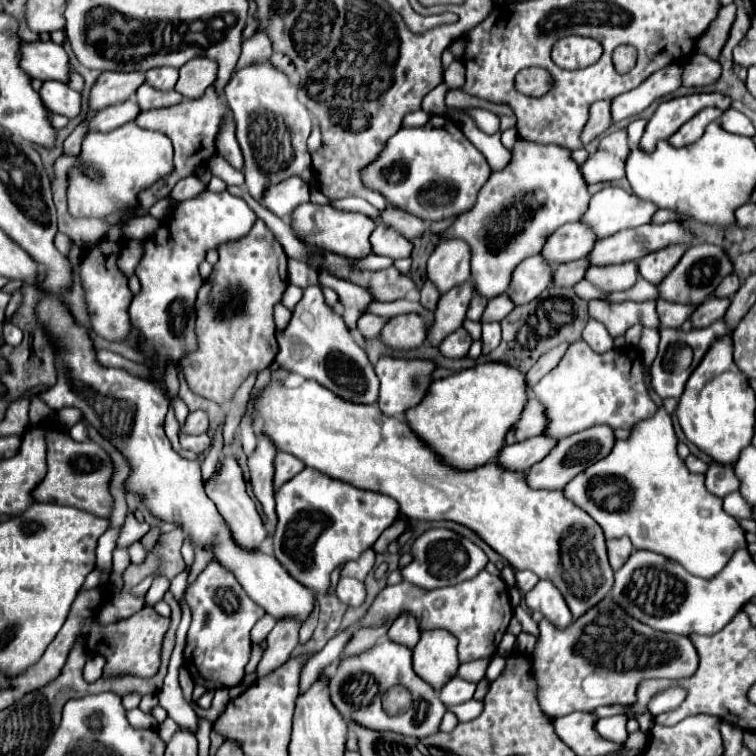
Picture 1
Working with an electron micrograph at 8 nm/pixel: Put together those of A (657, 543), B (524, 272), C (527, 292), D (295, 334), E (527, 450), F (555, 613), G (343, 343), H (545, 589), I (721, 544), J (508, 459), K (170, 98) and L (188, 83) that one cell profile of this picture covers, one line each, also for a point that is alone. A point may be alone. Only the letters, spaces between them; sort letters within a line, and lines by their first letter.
A I
B C
D G
E J
F H
K
L

